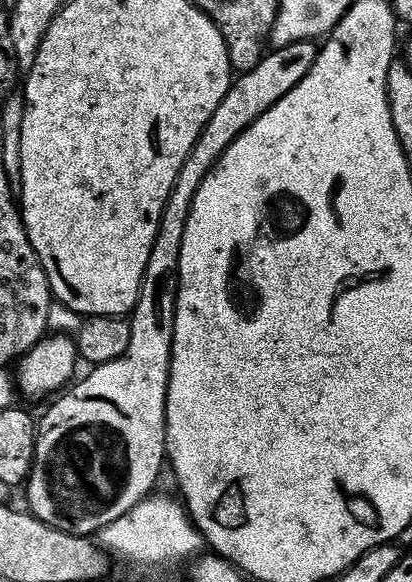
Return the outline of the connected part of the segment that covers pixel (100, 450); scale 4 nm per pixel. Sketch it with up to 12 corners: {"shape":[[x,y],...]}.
{"shape":[[309,73],[236,74],[165,201],[129,349],[38,420],[26,510],[96,534],[156,490],[185,221],[201,181]]}

